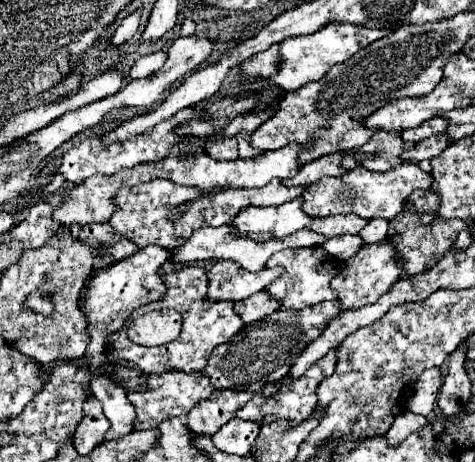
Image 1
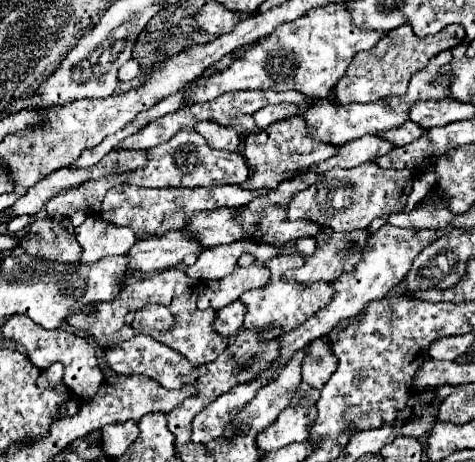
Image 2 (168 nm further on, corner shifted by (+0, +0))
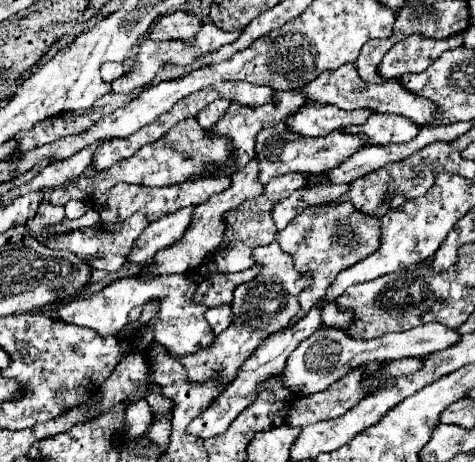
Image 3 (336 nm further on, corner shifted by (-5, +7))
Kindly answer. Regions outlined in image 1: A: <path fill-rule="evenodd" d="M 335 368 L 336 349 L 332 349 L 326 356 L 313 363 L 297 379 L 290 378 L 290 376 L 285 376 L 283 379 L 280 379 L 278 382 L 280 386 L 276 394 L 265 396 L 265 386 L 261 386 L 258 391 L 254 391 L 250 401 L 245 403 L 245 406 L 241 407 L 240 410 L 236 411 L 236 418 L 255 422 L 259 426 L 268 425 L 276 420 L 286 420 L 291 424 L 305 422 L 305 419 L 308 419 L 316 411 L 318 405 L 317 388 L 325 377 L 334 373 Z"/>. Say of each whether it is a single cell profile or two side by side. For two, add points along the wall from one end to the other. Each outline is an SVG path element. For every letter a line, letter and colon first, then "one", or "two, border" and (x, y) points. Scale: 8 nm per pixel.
A: one

